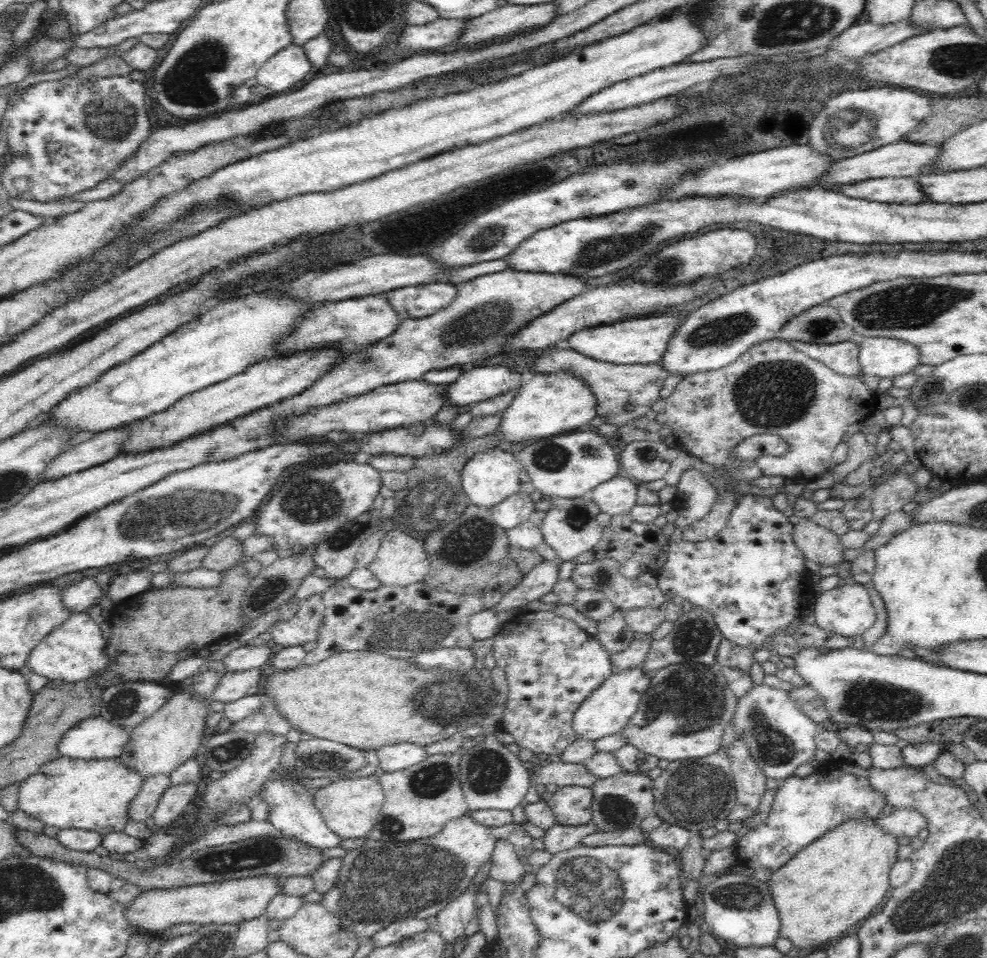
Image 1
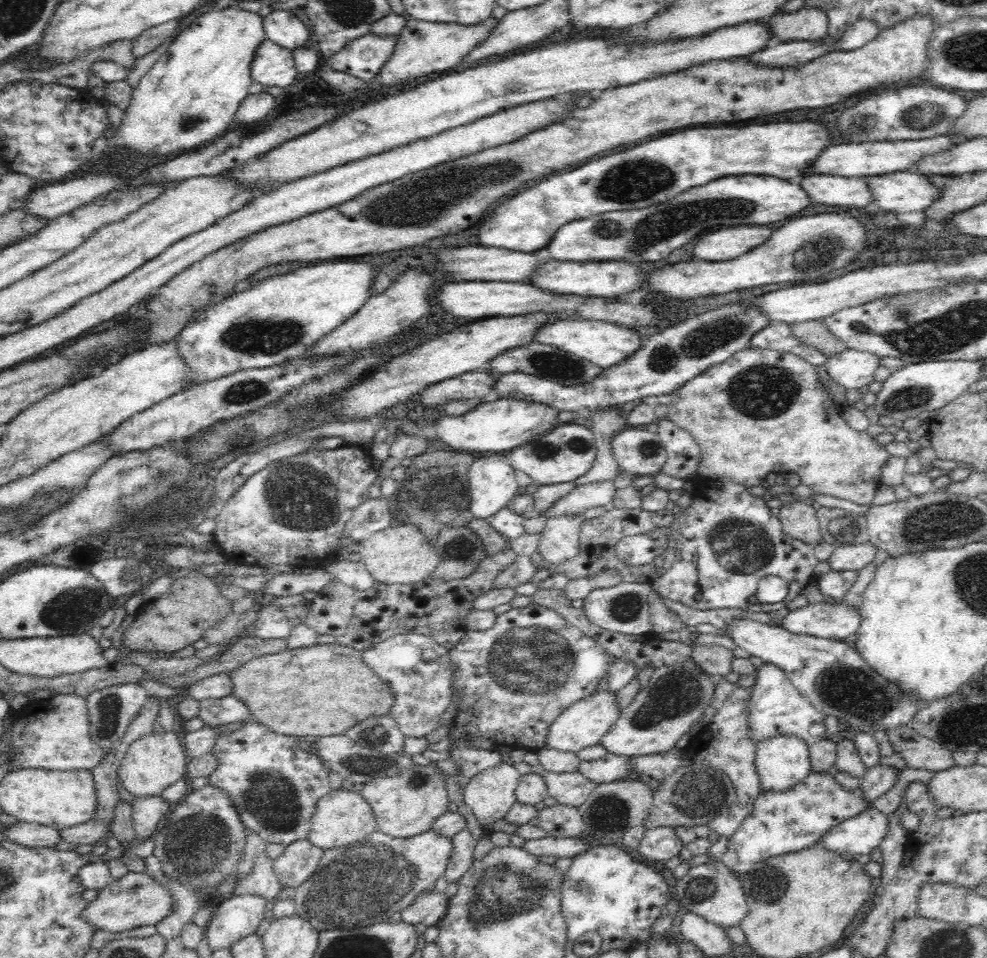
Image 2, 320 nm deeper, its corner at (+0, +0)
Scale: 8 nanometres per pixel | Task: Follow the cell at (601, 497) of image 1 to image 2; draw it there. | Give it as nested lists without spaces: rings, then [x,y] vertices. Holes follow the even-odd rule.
[[[612,481],[576,485],[566,497],[559,498],[549,510],[540,515],[547,520],[556,516],[583,515],[590,508],[610,506],[616,492]]]

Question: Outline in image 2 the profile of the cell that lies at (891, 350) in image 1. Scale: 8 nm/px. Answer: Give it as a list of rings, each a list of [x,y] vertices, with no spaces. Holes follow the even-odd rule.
[[[846,349],[826,358],[824,362],[828,377],[846,390],[859,389],[873,380],[880,366],[879,356],[871,352]]]

